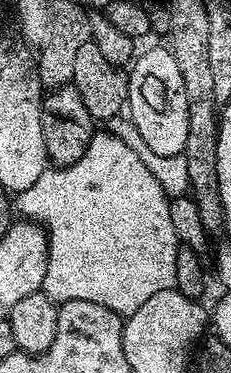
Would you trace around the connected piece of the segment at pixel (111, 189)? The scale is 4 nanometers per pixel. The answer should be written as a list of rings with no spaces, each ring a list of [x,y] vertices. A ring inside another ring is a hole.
[[[101,131],[96,132],[94,137],[91,138],[87,150],[85,150],[84,154],[75,163],[63,168],[47,168],[41,175],[41,179],[37,179],[37,183],[33,183],[33,187],[29,187],[23,193],[18,194],[18,212],[20,209],[23,212],[20,214],[24,218],[45,227],[47,234],[47,270],[45,271],[42,292],[46,293],[56,303],[72,301],[73,299],[85,299],[89,303],[97,303],[101,307],[111,310],[113,313],[130,315],[137,311],[143,303],[148,302],[157,292],[176,288],[176,262],[181,242],[177,234],[173,231],[173,219],[169,219],[170,206],[170,200],[167,193],[161,187],[161,183],[157,183],[157,179],[153,179],[153,171],[149,171],[149,167],[145,167],[145,163],[141,163],[139,156],[122,139],[110,131],[104,131],[104,133],[101,133]]]

